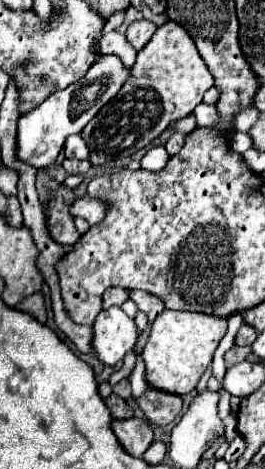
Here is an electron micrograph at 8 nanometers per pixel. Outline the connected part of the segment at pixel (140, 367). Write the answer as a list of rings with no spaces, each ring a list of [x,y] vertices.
[[[137,361],[135,367],[129,376],[132,395],[141,397],[146,390],[147,384],[145,381],[145,364],[143,361]]]

